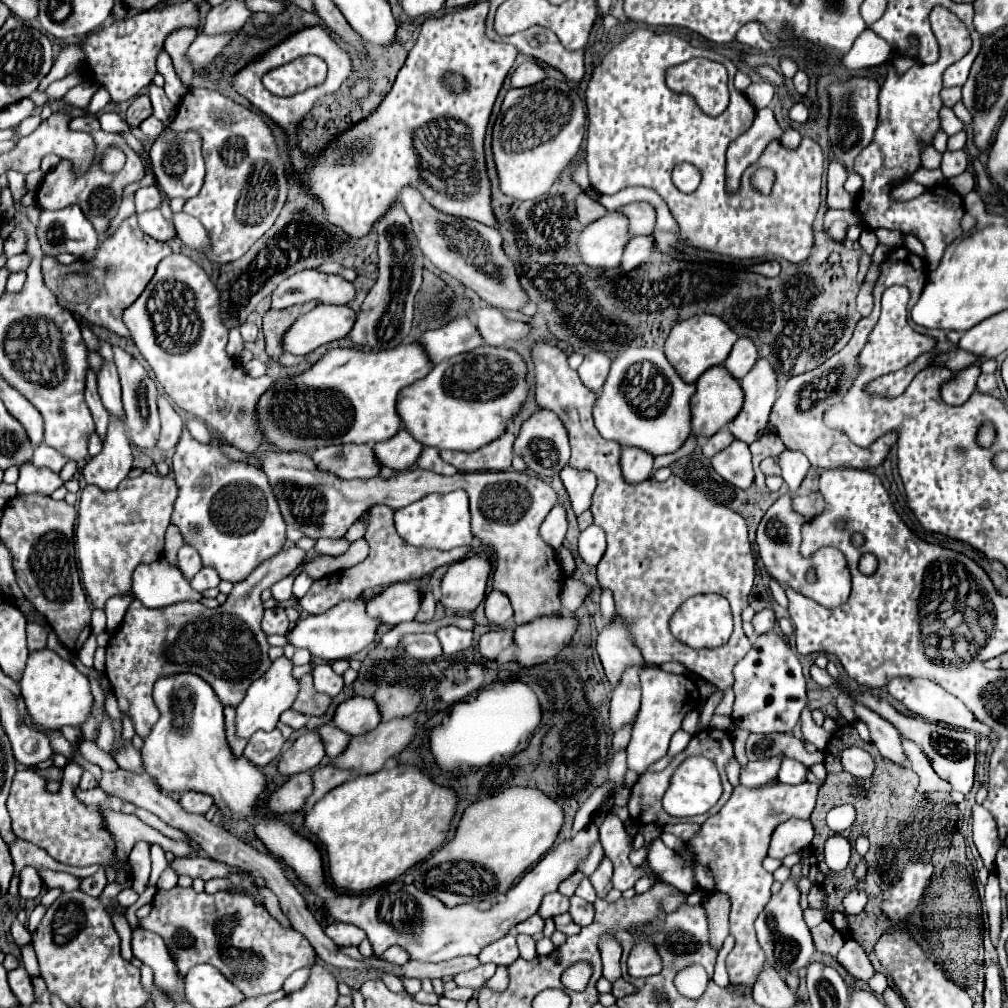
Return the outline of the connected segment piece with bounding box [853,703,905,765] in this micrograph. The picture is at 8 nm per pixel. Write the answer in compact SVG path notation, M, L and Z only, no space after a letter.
M855 703L853 711L857 715L859 721L863 721L871 733L871 741L873 745L879 749L879 753L893 761L893 763L903 763L905 753L901 747L901 735L897 733L897 729L893 725L889 725L889 721L885 721L883 717L877 717L877 713L865 709L865 705Z

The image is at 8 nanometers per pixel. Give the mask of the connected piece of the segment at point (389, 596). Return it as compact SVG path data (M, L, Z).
M415 581L395 583L373 595L367 601L367 615L381 625L399 625L403 621L413 621L421 603L421 591Z

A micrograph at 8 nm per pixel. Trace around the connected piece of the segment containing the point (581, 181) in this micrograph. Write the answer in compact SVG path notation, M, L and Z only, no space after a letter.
M581 161L581 163L575 167L571 179L573 179L573 183L577 183L585 193L589 193L591 185L589 185L589 179L587 179L587 163L585 163L585 161Z

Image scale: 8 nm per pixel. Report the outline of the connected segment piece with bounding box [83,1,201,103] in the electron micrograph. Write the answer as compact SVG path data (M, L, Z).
M193 1L169 3L159 9L149 9L137 15L127 15L121 21L111 21L99 33L83 39L83 49L87 53L89 71L99 79L101 85L109 89L111 101L115 103L129 101L143 87L151 85L151 79L157 73L155 61L157 61L157 55L163 51L165 39L181 27L199 29L199 23L201 23L199 7Z

